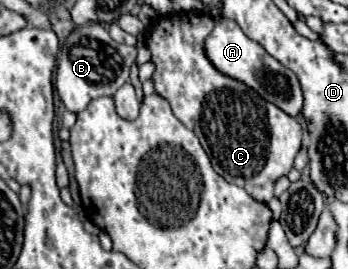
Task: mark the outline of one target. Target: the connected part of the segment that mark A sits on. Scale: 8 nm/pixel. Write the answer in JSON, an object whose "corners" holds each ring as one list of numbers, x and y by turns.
{"corners":[[219,17,215,21,215,29,207,37,205,49,207,49,207,57,211,59,211,63,221,73,225,73,225,75,229,75,233,79,243,81,245,85,249,85,251,89,255,89,263,99,267,99,269,103,273,103,279,109,283,109,287,115,291,115,291,117,301,115,303,91,301,91,297,75,293,71,289,71,287,67,283,67,275,57,271,57,259,43,255,43,253,39,249,39,241,31,241,27,237,23,233,23,233,19]]}

